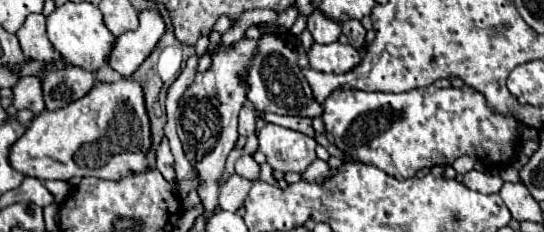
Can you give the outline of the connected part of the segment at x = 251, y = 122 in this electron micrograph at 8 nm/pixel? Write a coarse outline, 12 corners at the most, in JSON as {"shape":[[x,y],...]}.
{"shape":[[245,105],[239,113],[239,135],[257,131],[255,109]]}

